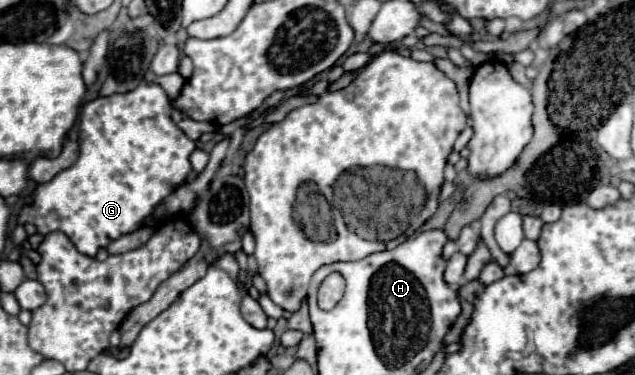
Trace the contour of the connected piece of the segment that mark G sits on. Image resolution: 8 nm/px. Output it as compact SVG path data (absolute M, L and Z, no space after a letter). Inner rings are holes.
M142 82L136 90L128 94L112 94L108 98L96 98L86 102L80 112L80 132L78 160L56 174L46 184L38 184L34 192L34 202L24 206L18 224L34 224L40 234L64 232L78 252L86 256L96 256L100 248L106 248L110 240L116 240L124 234L130 234L142 226L156 206L174 194L190 176L190 154L196 148L196 142L190 140L170 118L172 104L166 92L156 84Z

